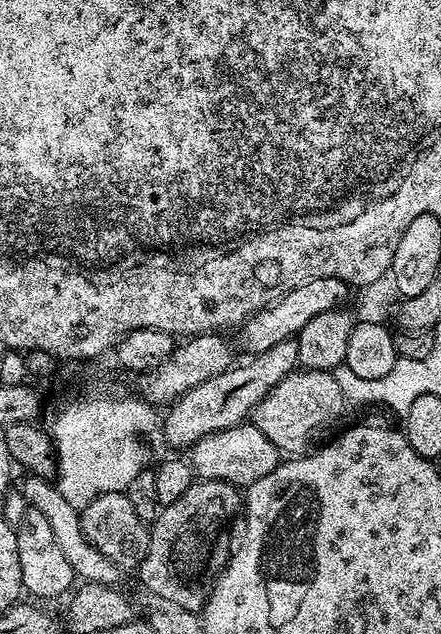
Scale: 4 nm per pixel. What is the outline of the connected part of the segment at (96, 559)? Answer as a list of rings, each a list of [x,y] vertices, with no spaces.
[[[30,473],[24,477],[26,479],[19,483],[23,497],[26,499],[29,507],[39,509],[43,513],[43,517],[47,517],[48,523],[51,524],[51,530],[55,532],[55,542],[59,545],[59,549],[63,549],[63,557],[67,557],[67,565],[71,565],[74,576],[78,580],[85,579],[81,581],[84,581],[86,584],[120,584],[122,568],[101,553],[94,543],[89,542],[81,528],[80,510],[73,508],[70,502],[63,497],[56,482]]]

